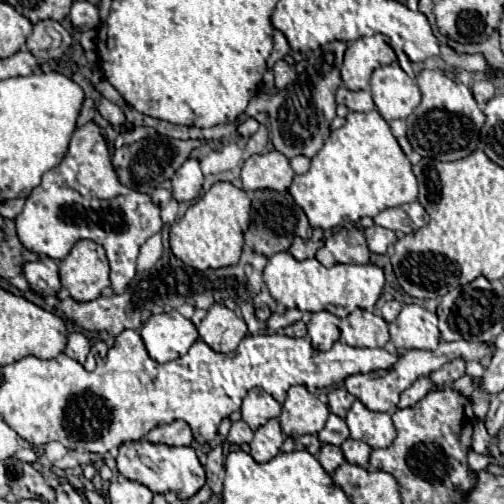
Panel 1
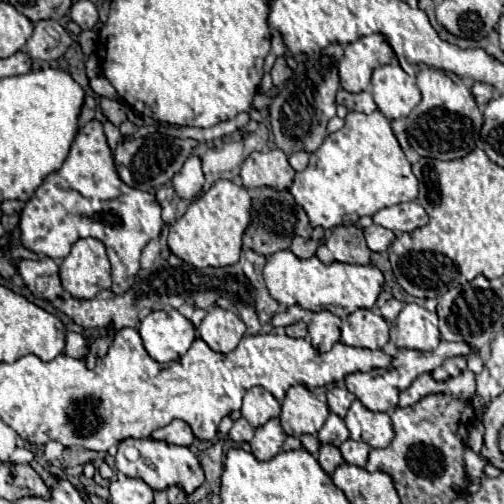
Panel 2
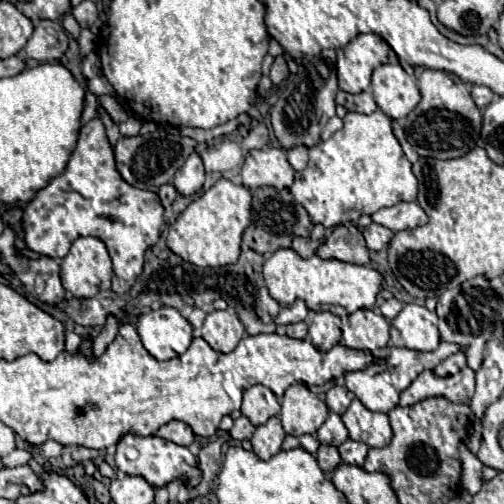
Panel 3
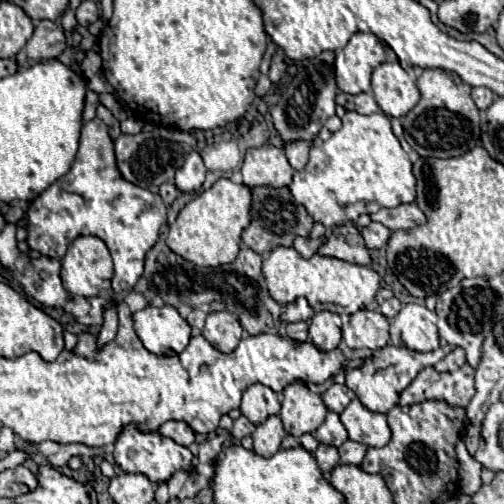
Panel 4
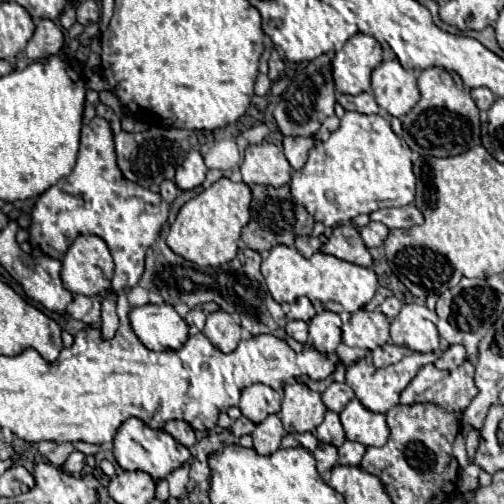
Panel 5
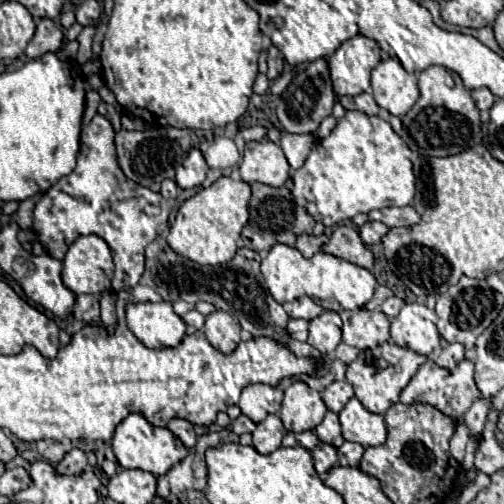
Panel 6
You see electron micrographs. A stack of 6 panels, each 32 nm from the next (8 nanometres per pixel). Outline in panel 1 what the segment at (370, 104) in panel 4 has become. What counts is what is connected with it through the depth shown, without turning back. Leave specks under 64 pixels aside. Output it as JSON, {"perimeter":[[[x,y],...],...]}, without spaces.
{"perimeter":[[[340,86],[338,92],[336,92],[336,102],[348,106],[348,110],[352,110],[352,112],[370,112],[370,110],[374,110],[372,96],[370,96],[370,92],[364,92],[364,90],[354,92],[354,90],[348,90],[348,88]]]}

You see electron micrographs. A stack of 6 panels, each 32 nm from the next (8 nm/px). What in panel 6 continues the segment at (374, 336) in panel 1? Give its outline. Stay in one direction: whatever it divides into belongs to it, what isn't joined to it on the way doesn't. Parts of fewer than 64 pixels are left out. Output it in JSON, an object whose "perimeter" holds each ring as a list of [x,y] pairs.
{"perimeter":[[[342,310],[342,342],[359,349],[374,349],[390,342],[390,322],[380,310]]]}

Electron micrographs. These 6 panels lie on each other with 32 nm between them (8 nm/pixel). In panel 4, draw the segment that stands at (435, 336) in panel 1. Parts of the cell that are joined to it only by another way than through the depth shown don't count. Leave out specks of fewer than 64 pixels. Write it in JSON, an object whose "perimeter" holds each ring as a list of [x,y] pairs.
{"perimeter":[[[406,304],[390,322],[390,340],[418,352],[430,352],[440,346],[436,314],[420,304]]]}

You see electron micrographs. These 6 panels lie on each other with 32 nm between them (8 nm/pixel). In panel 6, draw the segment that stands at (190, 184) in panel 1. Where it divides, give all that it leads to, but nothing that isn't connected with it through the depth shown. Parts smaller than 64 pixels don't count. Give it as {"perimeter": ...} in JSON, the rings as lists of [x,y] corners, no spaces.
{"perimeter":[[[192,148],[186,160],[176,168],[176,184],[180,188],[196,188],[204,182],[208,166],[198,148]]]}

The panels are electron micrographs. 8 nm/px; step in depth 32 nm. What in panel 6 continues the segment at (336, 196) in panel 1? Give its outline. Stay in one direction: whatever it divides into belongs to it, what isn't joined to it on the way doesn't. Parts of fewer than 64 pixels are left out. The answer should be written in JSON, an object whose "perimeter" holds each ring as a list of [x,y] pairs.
{"perimeter":[[[346,112],[328,138],[320,140],[302,168],[292,174],[292,194],[308,214],[324,226],[352,220],[356,214],[388,206],[408,206],[414,196],[410,148],[380,116]]]}

